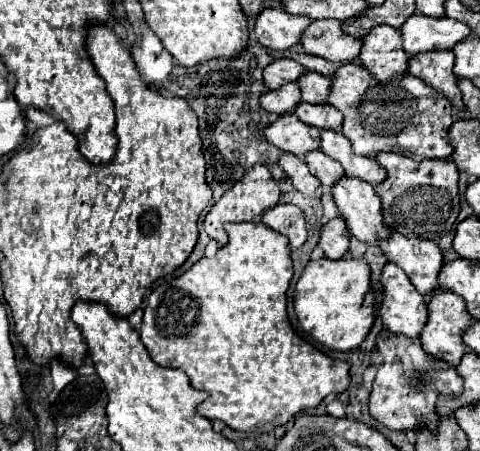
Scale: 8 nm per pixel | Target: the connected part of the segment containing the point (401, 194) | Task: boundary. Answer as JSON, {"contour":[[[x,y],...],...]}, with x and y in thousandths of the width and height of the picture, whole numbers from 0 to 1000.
{"contour":[[[785,341],[781,355],[806,377],[806,395],[781,421],[798,452],[798,488],[815,510],[848,528],[877,523],[890,532],[910,532],[923,514],[948,510],[956,475],[956,377],[940,355],[881,350],[865,359],[840,341]]]}

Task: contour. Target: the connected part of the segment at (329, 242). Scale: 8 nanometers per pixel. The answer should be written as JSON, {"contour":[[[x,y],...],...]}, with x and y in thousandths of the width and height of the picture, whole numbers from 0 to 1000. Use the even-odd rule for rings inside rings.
{"contour":[[[706,479],[685,488],[669,510],[660,545],[673,554],[677,572],[690,572],[690,576],[710,572],[727,550],[727,514],[719,506],[719,488]]]}

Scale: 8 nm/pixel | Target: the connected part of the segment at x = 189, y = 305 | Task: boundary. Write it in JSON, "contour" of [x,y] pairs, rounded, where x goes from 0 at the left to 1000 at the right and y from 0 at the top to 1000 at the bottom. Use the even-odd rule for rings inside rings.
{"contour":[[[481,492],[473,519],[477,537],[444,572],[419,572],[377,612],[340,616],[319,634],[298,696],[294,754],[327,807],[377,816],[402,860],[435,869],[435,882],[410,900],[419,922],[465,931],[502,958],[544,962],[598,940],[627,909],[660,900],[681,874],[723,865],[727,807],[656,776],[610,736],[598,710],[594,647],[610,612],[602,532],[527,492]]]}

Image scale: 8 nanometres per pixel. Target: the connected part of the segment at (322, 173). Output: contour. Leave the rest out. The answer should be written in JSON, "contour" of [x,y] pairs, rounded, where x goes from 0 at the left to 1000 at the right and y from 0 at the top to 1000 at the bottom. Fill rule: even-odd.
{"contour":[[[648,333],[644,341],[631,341],[631,359],[644,368],[644,377],[652,377],[652,386],[669,399],[677,417],[685,417],[719,386],[715,368],[677,346],[669,333]]]}

